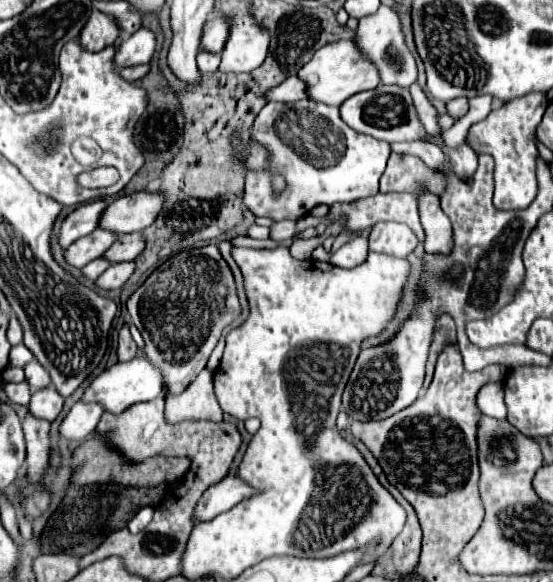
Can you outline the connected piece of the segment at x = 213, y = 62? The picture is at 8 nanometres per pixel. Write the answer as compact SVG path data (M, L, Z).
M201 51L197 55L197 67L201 73L213 73L219 67L219 55L207 55L207 51Z

